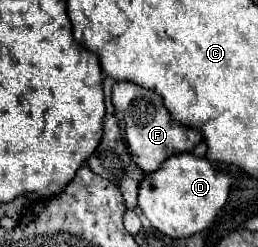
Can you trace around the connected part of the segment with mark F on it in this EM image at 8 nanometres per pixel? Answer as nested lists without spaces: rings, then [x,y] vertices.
[[[116,82],[112,88],[112,104],[114,104],[114,114],[120,122],[124,140],[128,144],[132,162],[144,174],[158,170],[160,164],[172,154],[192,152],[194,146],[200,144],[202,140],[202,134],[198,130],[192,130],[174,122],[162,104],[162,98],[152,90],[144,90],[140,86],[134,86],[132,82]]]

